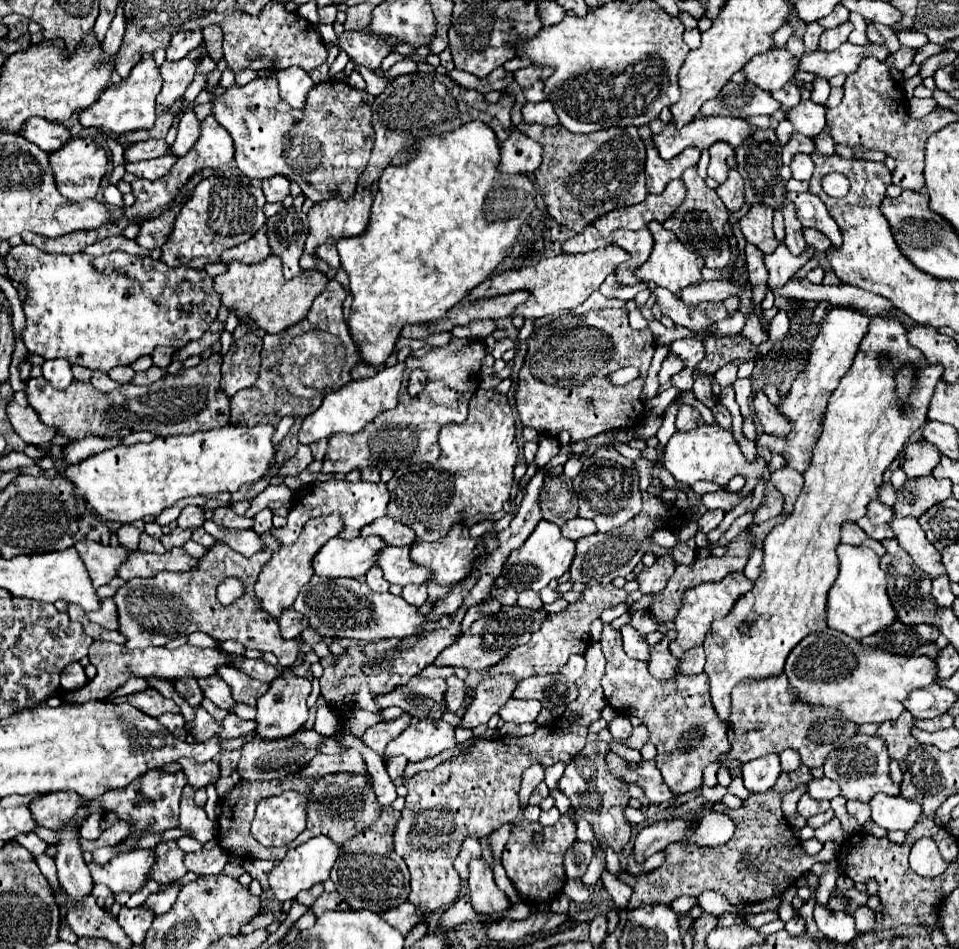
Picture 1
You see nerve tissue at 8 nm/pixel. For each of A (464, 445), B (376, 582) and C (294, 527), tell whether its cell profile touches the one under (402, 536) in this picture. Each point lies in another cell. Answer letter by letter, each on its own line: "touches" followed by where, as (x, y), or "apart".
A: touches (403, 524)
B: apart
C: touches (371, 522)

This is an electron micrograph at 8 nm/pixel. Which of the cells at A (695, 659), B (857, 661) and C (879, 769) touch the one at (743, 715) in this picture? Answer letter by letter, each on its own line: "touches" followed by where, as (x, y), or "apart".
A: apart
B: touches (817, 704)
C: touches (837, 747)

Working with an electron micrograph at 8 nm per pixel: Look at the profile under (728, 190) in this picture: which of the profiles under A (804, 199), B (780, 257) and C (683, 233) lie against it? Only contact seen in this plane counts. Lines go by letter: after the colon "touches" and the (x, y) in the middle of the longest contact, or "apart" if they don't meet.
A: apart
B: apart
C: touches (721, 201)

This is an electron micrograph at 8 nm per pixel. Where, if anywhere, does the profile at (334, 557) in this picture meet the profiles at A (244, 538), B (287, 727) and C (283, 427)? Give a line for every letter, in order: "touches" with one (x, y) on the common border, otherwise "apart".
A: apart
B: apart
C: apart

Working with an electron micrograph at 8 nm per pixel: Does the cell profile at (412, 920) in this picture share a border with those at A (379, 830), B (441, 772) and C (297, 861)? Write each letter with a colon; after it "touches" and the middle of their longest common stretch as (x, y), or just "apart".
A: touches (393, 908)
B: touches (413, 903)
C: apart

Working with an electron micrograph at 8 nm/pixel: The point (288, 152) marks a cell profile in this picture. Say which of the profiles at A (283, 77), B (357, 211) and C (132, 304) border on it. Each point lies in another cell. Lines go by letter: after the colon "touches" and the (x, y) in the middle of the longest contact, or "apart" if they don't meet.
A: touches (287, 102)
B: touches (338, 194)
C: apart

